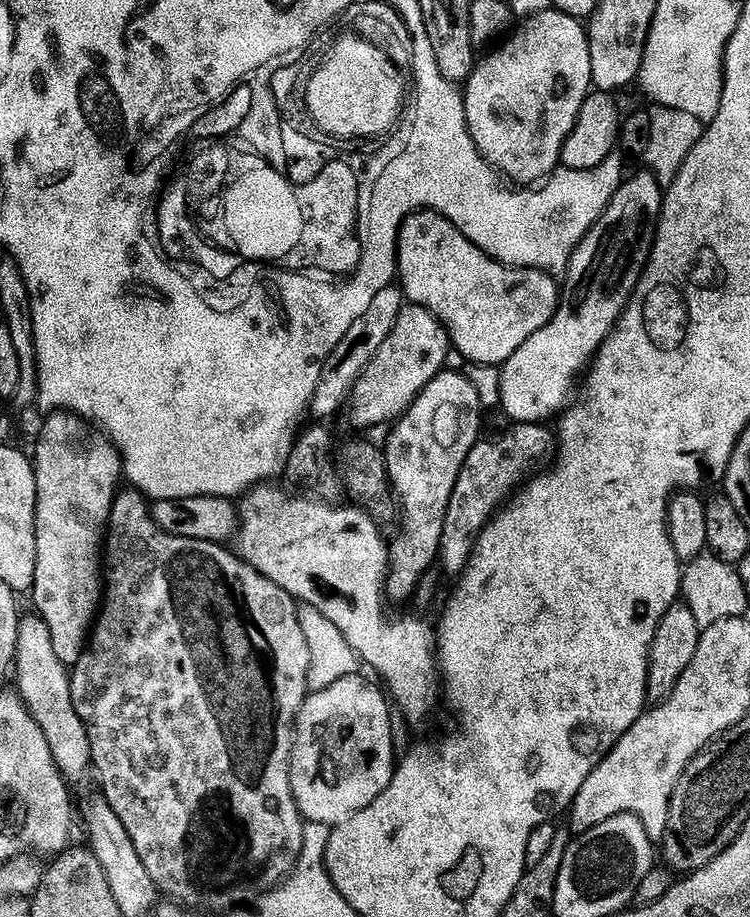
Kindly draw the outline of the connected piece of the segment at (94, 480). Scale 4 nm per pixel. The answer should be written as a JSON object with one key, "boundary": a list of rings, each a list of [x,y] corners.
{"boundary":[[[56,414],[52,420],[52,425],[48,428],[48,461],[42,464],[42,493],[38,505],[38,535],[42,549],[38,557],[38,575],[36,577],[36,586],[34,597],[36,596],[35,611],[46,622],[46,626],[52,635],[54,650],[58,658],[65,666],[81,663],[82,657],[86,652],[86,645],[90,640],[90,633],[98,620],[98,613],[102,608],[102,599],[100,595],[104,592],[104,580],[100,575],[104,572],[104,535],[108,532],[108,523],[112,520],[112,507],[116,504],[116,491],[122,484],[122,452],[119,447],[103,431],[97,430],[91,423],[85,422],[81,417],[75,414]]]}

